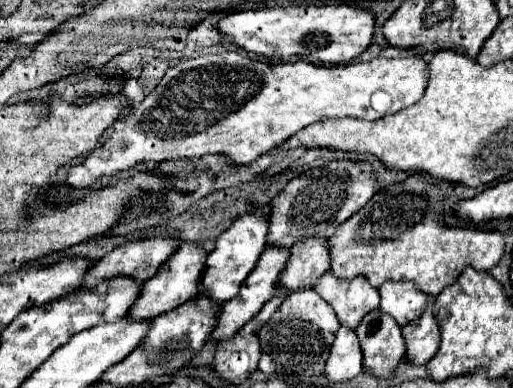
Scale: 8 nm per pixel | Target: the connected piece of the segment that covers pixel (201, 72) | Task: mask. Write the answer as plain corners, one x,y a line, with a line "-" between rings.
230,50
222,54
198,56
194,60
182,60
174,68
168,68
160,84
142,100
140,106
130,110
122,126
82,164
70,168
64,186
80,190
94,186
96,180
112,176
116,172
128,170
140,162
166,162
180,158
200,158
206,154
222,154
228,164
240,166
248,164
254,158
268,154
270,150
284,144
298,130
326,120
326,118
366,118
376,120
398,110
412,106
424,94
428,82
428,68
424,56
406,56
406,58
376,58
370,62
356,62
348,66
314,66
308,62
286,62
270,64
266,60
252,60
244,50

